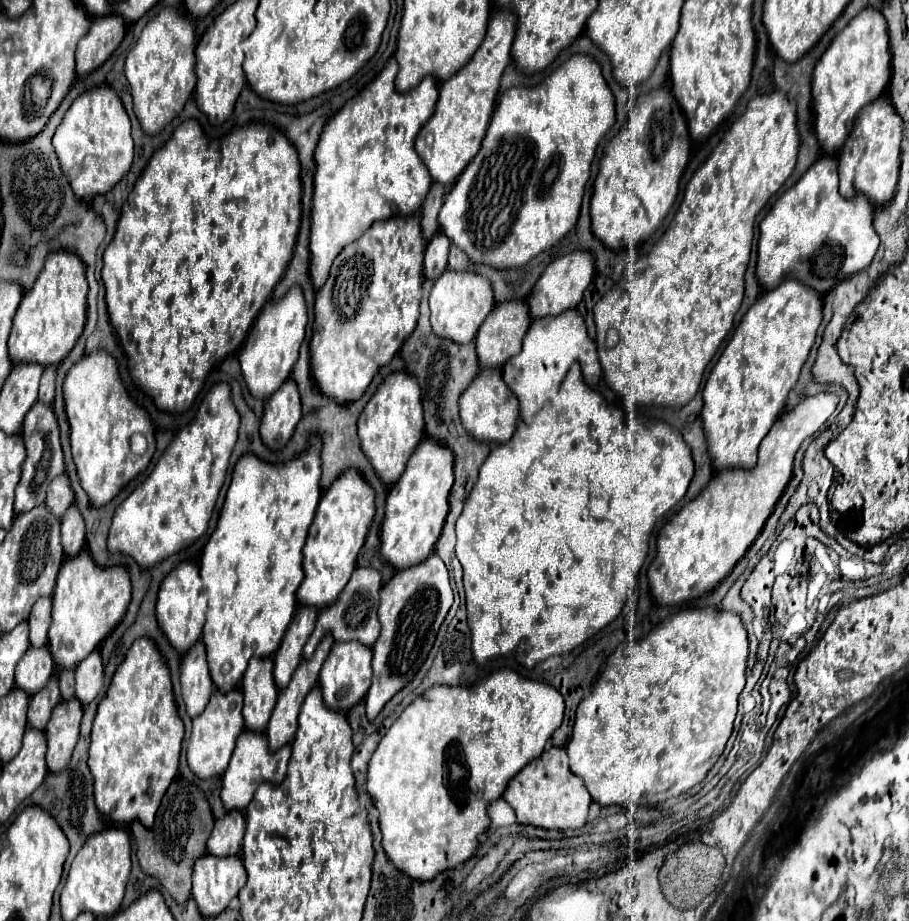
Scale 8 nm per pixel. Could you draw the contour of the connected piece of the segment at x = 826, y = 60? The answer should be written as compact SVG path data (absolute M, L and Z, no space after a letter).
M864 7L830 43L814 69L812 97L816 123L814 131L826 153L836 153L852 131L856 113L878 99L888 85L890 75L888 27L886 19L874 7Z

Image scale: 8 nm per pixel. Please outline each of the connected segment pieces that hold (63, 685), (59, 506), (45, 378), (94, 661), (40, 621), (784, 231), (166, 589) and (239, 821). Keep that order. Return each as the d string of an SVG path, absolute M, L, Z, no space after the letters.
M60 671L60 691L62 691L62 699L70 699L74 697L74 671Z
M62 473L60 477L54 479L54 483L48 487L48 497L46 497L46 505L48 509L56 515L62 517L64 511L74 503L74 491L70 487L70 479L66 473Z
M56 367L44 369L44 375L42 375L42 381L40 381L40 397L38 397L38 401L52 403L52 399L54 399L54 377L56 377Z
M94 649L76 667L76 699L88 705L100 693L102 677L104 677L104 667L100 659L100 651Z
M40 597L32 613L28 617L30 623L30 645L32 647L44 647L48 643L48 627L50 627L50 597Z
M826 155L774 203L760 223L756 279L764 289L772 289L790 275L818 293L828 293L848 275L866 269L876 251L878 233L872 223L872 203L864 195L844 199L838 193L838 161Z
M184 561L176 565L162 581L160 593L158 593L158 603L156 603L156 615L162 631L166 633L168 641L180 651L186 653L192 643L196 643L202 635L204 627L204 609L198 607L198 597L202 593L202 581L198 575L198 565Z
M232 809L220 819L216 819L212 835L208 839L208 853L220 857L240 855L244 827L246 827L246 819L244 813L238 809Z

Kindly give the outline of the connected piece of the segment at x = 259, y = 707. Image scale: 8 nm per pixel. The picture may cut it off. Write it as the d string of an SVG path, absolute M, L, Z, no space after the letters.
M252 655L248 671L242 677L242 691L244 691L244 723L250 731L264 733L270 713L276 703L278 687L272 679L272 659L270 657L256 657Z

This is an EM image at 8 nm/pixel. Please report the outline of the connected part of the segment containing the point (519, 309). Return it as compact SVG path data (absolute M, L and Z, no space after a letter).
M508 301L508 303L496 303L492 309L492 315L482 323L478 335L476 335L476 353L480 367L502 367L512 355L516 355L522 347L522 339L530 327L530 311L524 301Z

